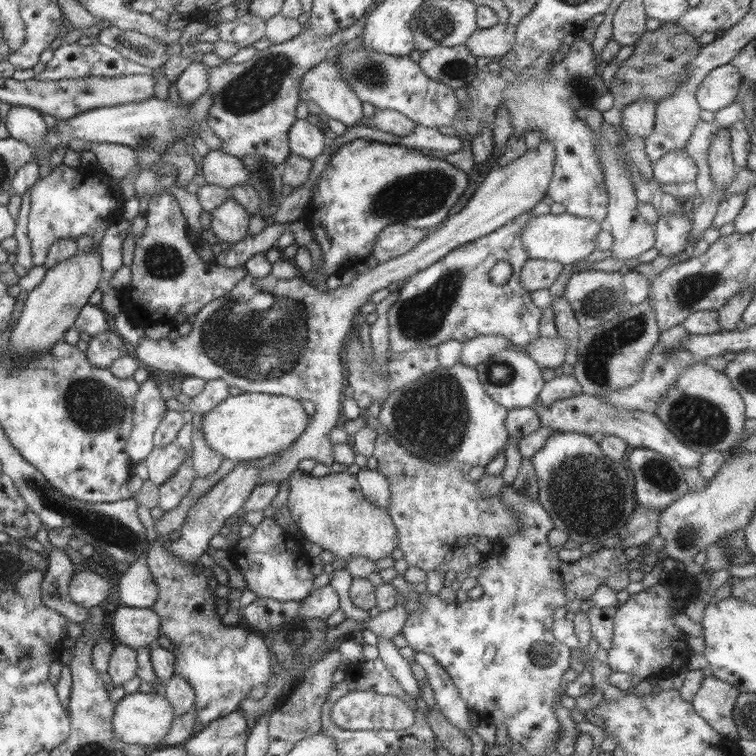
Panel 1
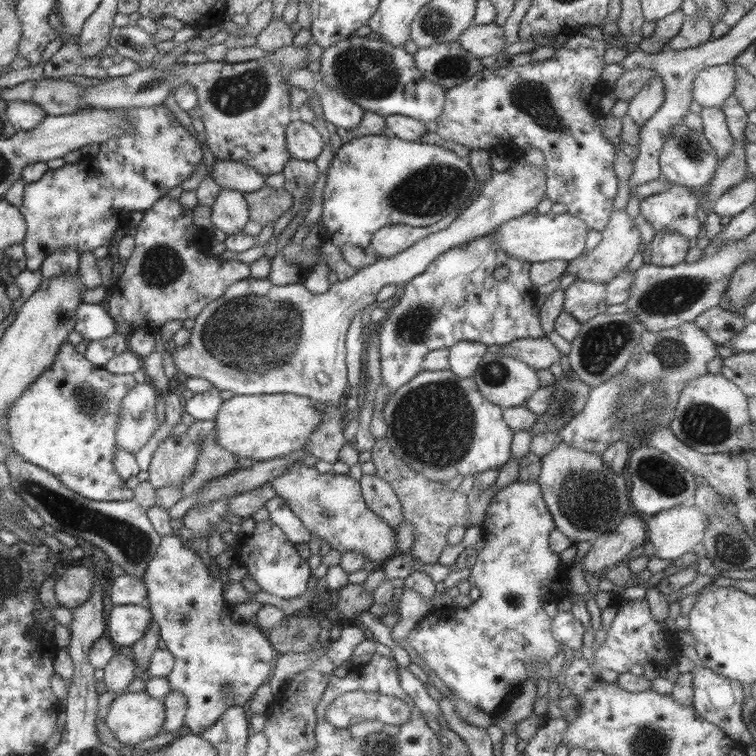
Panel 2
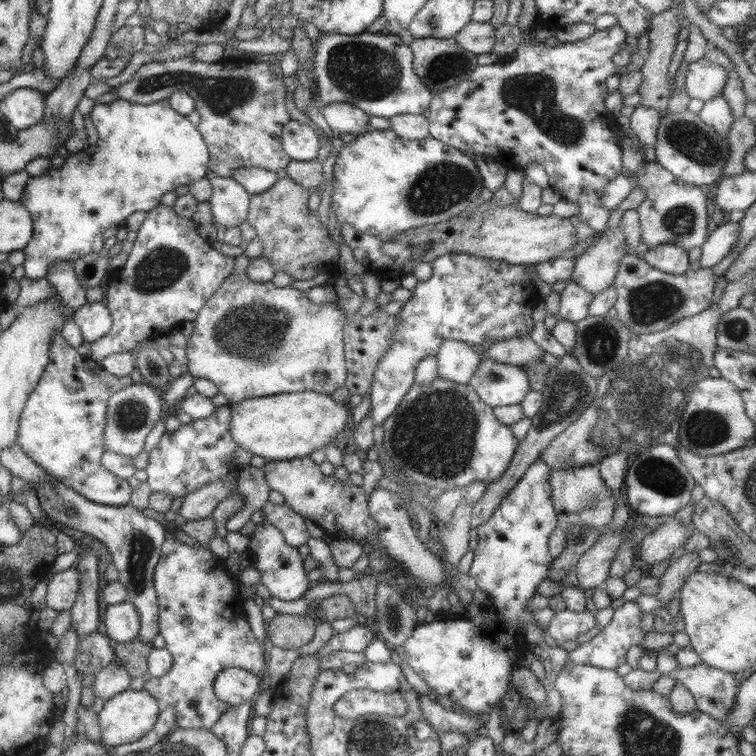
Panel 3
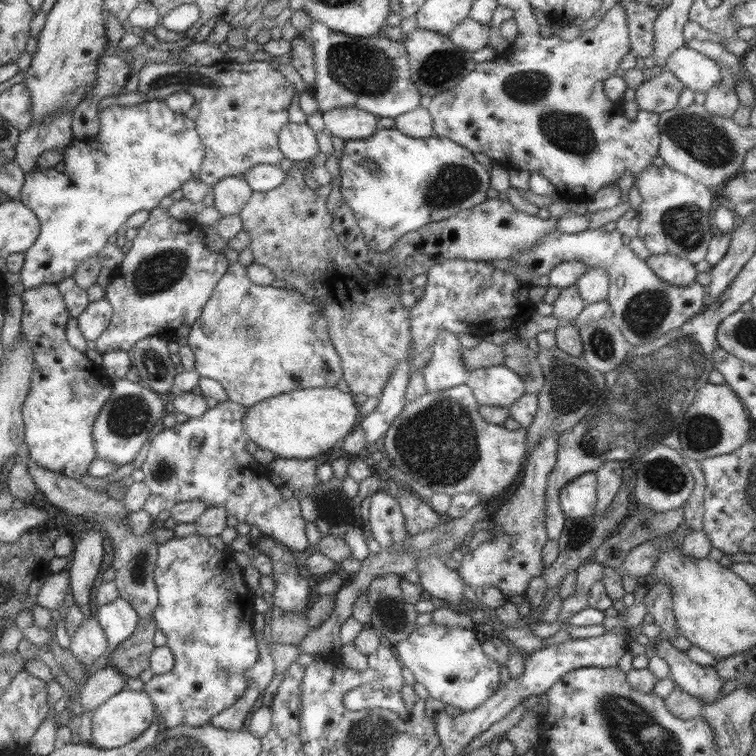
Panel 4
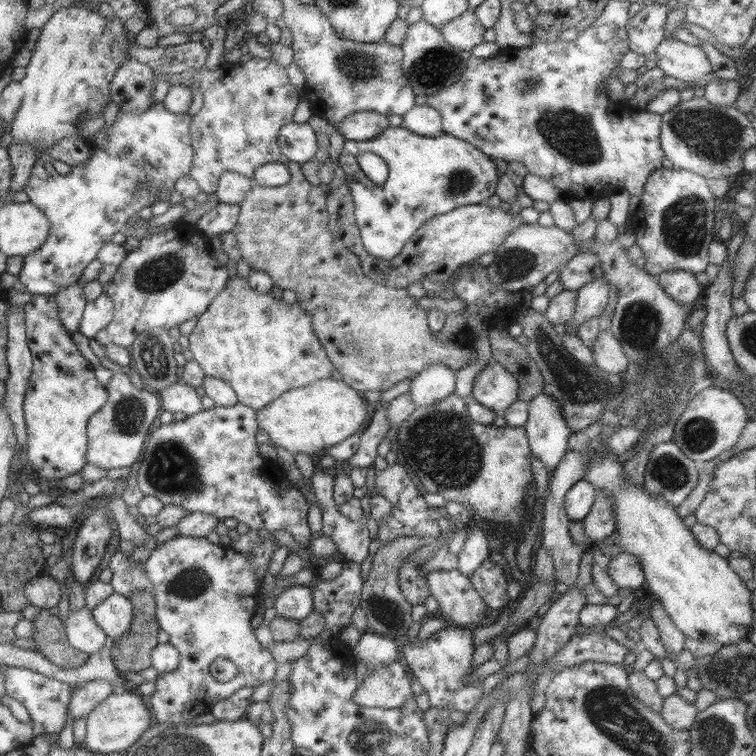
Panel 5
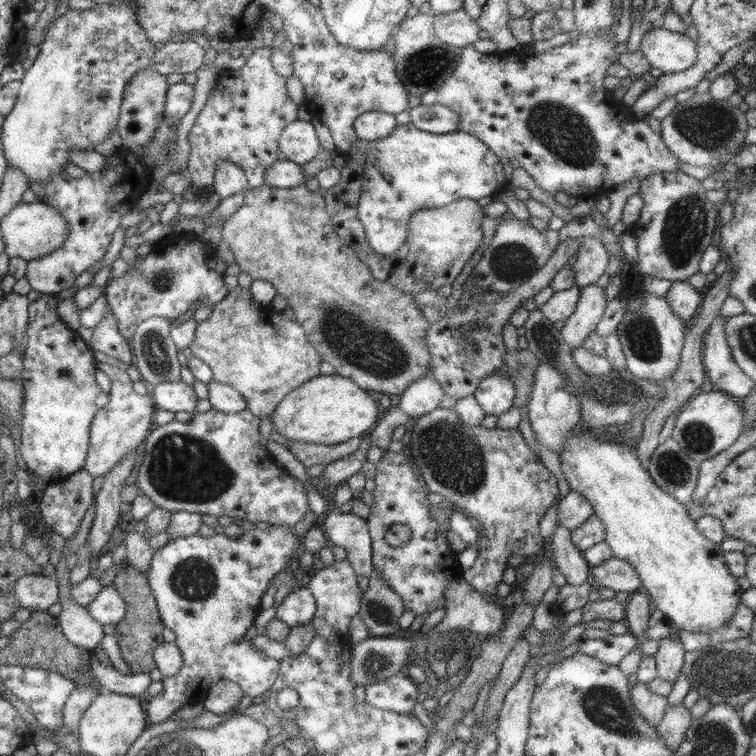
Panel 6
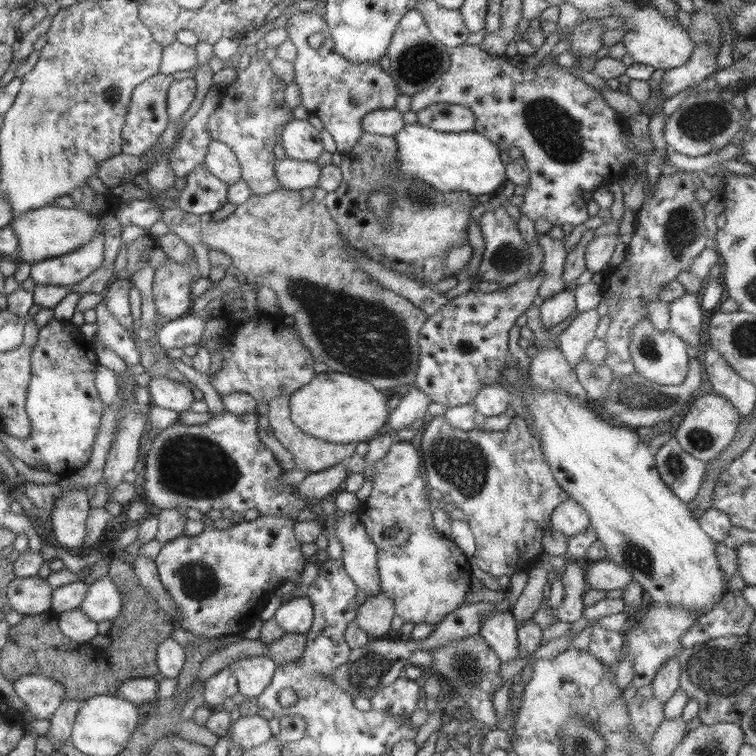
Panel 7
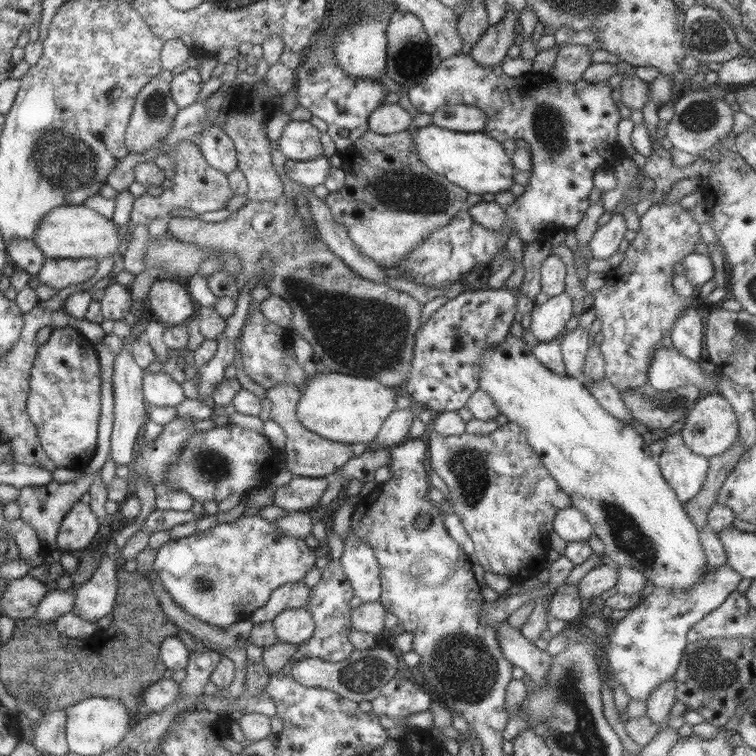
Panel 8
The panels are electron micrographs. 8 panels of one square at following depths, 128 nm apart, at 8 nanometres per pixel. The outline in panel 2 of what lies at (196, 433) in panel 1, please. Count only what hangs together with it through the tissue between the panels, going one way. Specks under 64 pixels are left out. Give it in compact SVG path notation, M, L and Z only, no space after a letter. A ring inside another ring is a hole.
M211 437L198 444L197 462L188 479L182 484L181 498L169 509L168 518L181 519L196 498L200 488L213 478L222 477L237 469L237 457L221 448Z

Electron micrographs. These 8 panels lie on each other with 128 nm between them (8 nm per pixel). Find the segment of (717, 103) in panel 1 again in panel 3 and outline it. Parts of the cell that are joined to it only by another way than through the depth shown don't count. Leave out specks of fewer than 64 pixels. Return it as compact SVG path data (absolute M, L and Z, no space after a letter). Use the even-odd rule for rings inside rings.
M701 57L687 65L685 92L690 98L698 98L704 103L721 94L727 77L723 66Z

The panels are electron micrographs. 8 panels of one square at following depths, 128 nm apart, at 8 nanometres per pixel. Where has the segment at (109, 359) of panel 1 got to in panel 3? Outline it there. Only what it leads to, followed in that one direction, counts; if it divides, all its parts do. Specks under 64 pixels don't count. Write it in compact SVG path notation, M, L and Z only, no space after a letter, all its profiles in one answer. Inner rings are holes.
M159 204L149 210L136 233L125 265L114 271L105 289L105 305L111 314L112 324L104 336L88 344L87 357L93 362L100 363L113 353L133 352L139 341L159 338L161 334L176 331L186 321L195 321L203 303L215 294L221 283L232 273L234 258L213 250L210 242L198 234L194 222L175 214L172 207Z

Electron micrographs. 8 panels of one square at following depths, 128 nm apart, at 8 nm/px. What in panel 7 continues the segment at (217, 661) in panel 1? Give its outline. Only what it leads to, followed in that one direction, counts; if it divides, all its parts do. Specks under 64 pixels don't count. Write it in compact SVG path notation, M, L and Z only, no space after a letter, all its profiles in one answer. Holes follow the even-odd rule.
M259 515L256 519L243 520L227 529L205 527L197 536L183 534L163 544L154 558L154 563L160 583L181 612L176 627L200 636L200 643L208 643L206 638L242 635L255 619L260 618L264 603L280 582L297 582L308 561L300 551L301 543L295 538L295 523L287 517ZM251 656L237 659L227 667L235 677L239 694L255 698L267 689L275 673L275 661L267 656Z

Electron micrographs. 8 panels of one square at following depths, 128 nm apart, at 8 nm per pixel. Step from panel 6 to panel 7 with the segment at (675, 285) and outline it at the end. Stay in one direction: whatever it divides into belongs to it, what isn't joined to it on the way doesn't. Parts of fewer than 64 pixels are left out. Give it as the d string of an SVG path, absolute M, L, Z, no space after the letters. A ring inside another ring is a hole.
M683 293L668 304L668 309L668 330L687 345L697 346L702 314L705 311L697 303L695 293Z

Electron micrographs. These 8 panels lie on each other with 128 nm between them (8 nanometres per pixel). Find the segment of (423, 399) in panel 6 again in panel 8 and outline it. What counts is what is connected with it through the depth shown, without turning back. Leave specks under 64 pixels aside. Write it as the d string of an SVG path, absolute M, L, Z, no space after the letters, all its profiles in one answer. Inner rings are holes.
M393 409L383 421L379 432L376 434L371 447L387 447L398 445L409 432L413 422L413 410Z

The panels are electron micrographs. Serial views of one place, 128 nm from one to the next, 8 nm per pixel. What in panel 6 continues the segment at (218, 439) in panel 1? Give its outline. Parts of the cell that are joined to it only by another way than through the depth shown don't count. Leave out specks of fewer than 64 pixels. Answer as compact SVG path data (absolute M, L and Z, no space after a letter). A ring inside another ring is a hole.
M337 373L333 375L317 375L297 388L288 392L276 404L275 410L269 415L270 422L277 434L286 440L312 442L313 444L339 444L351 437L361 437L363 432L369 434L377 421L377 401L373 401L367 390L359 388L352 380L343 378Z

